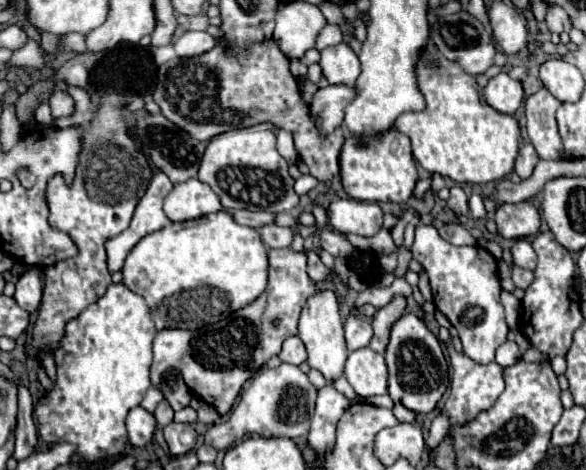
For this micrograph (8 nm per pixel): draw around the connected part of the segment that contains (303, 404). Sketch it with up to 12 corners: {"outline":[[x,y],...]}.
{"outline":[[297,366],[261,368],[205,444],[309,432],[317,388]]}

